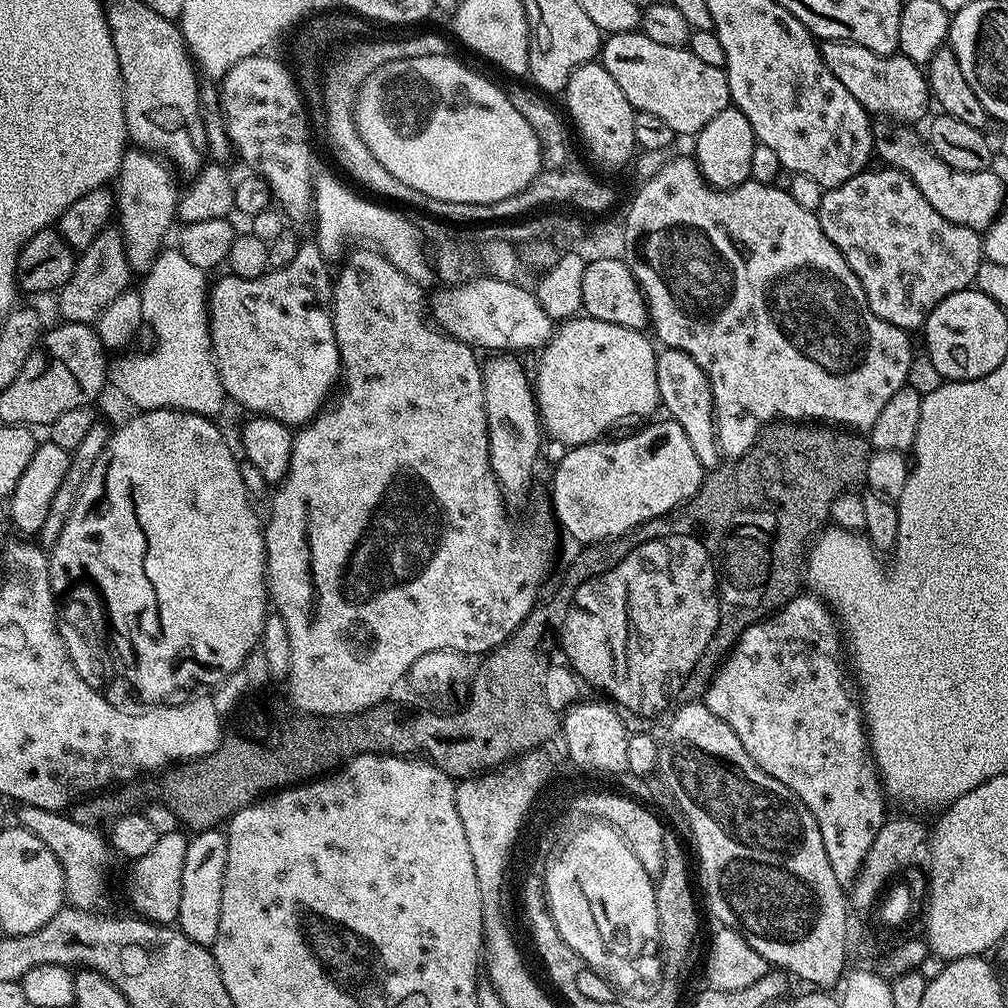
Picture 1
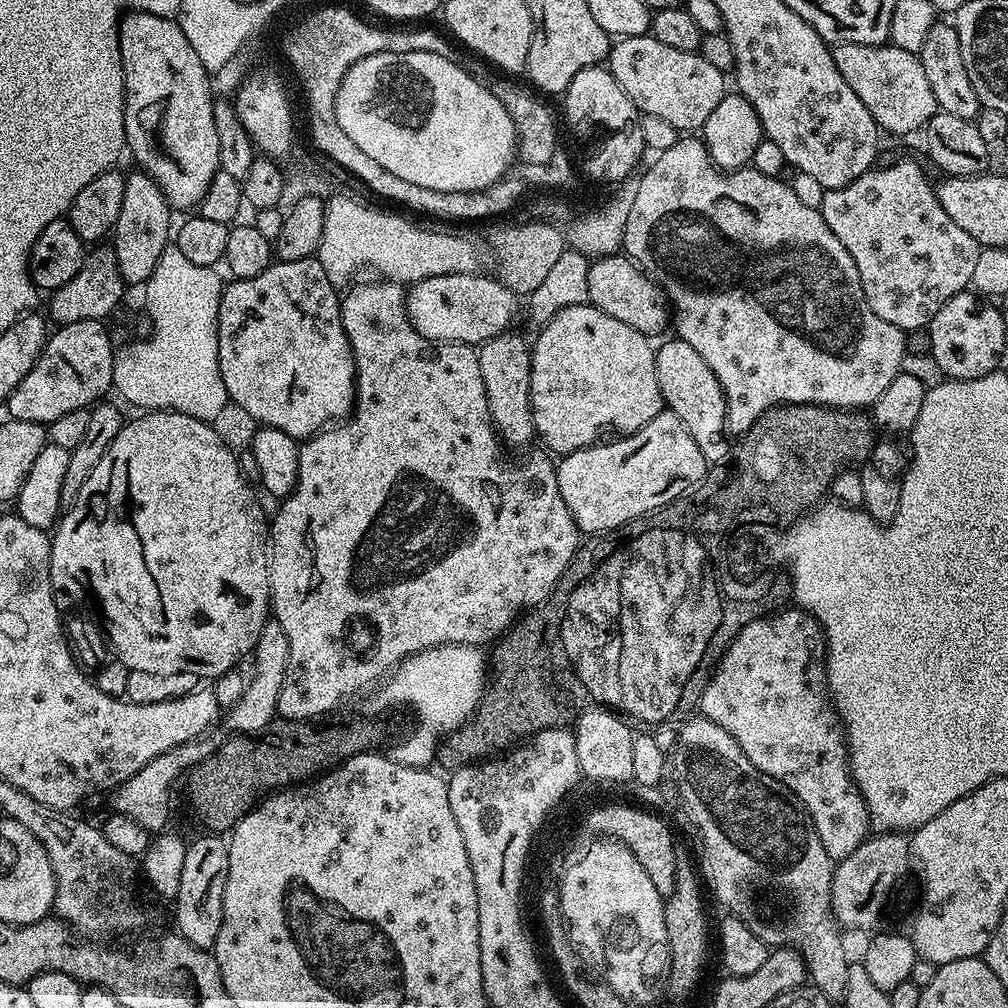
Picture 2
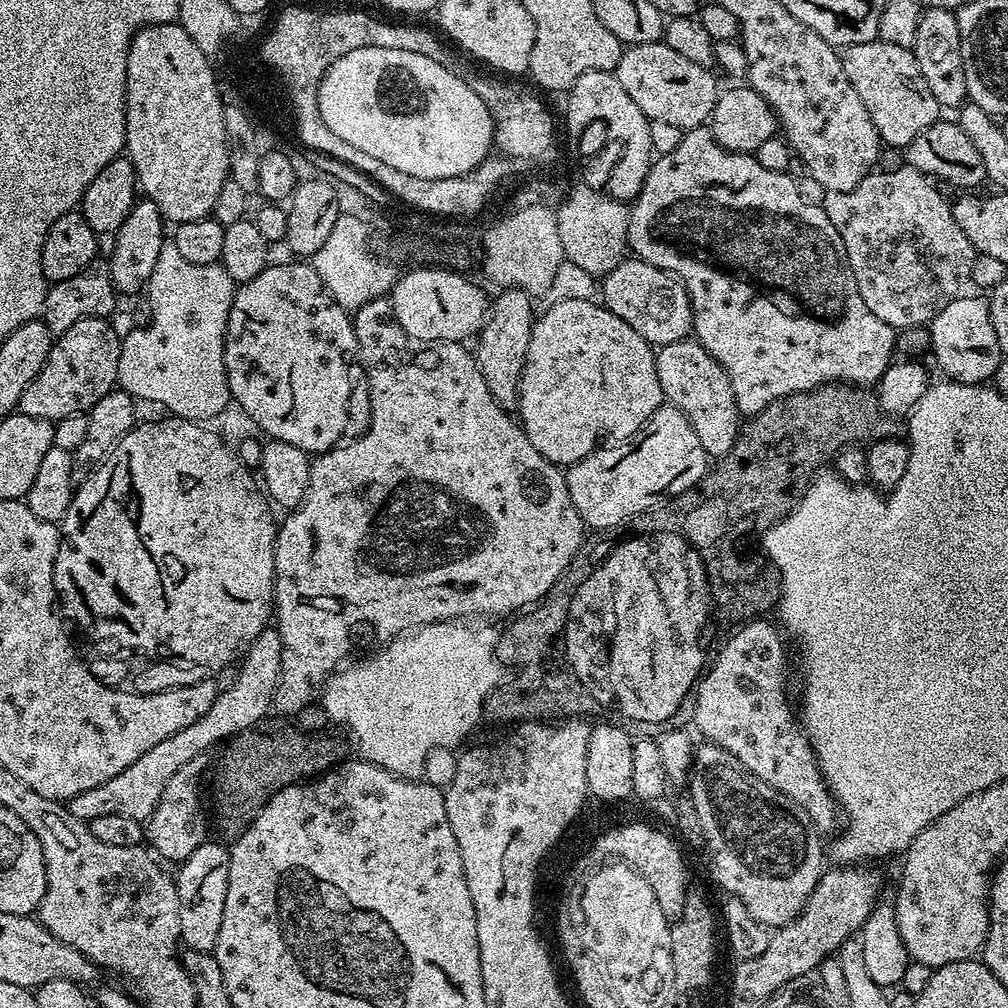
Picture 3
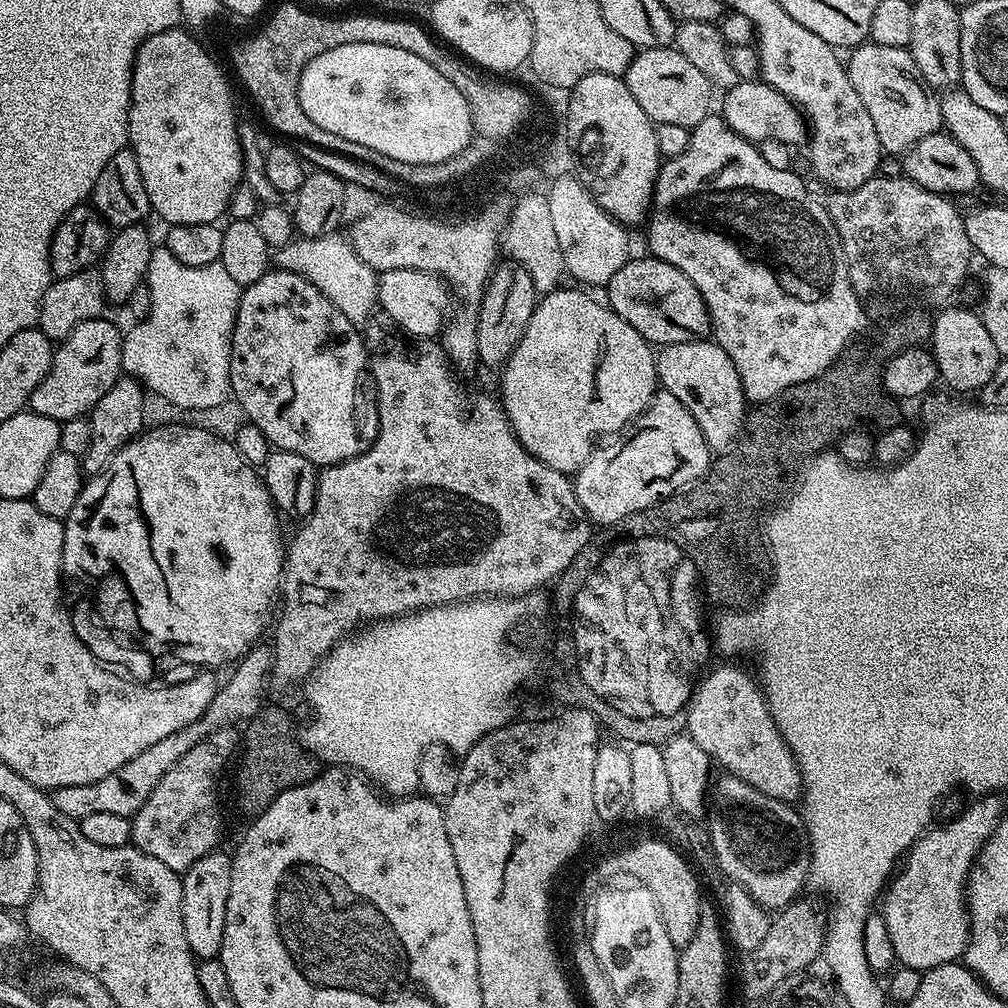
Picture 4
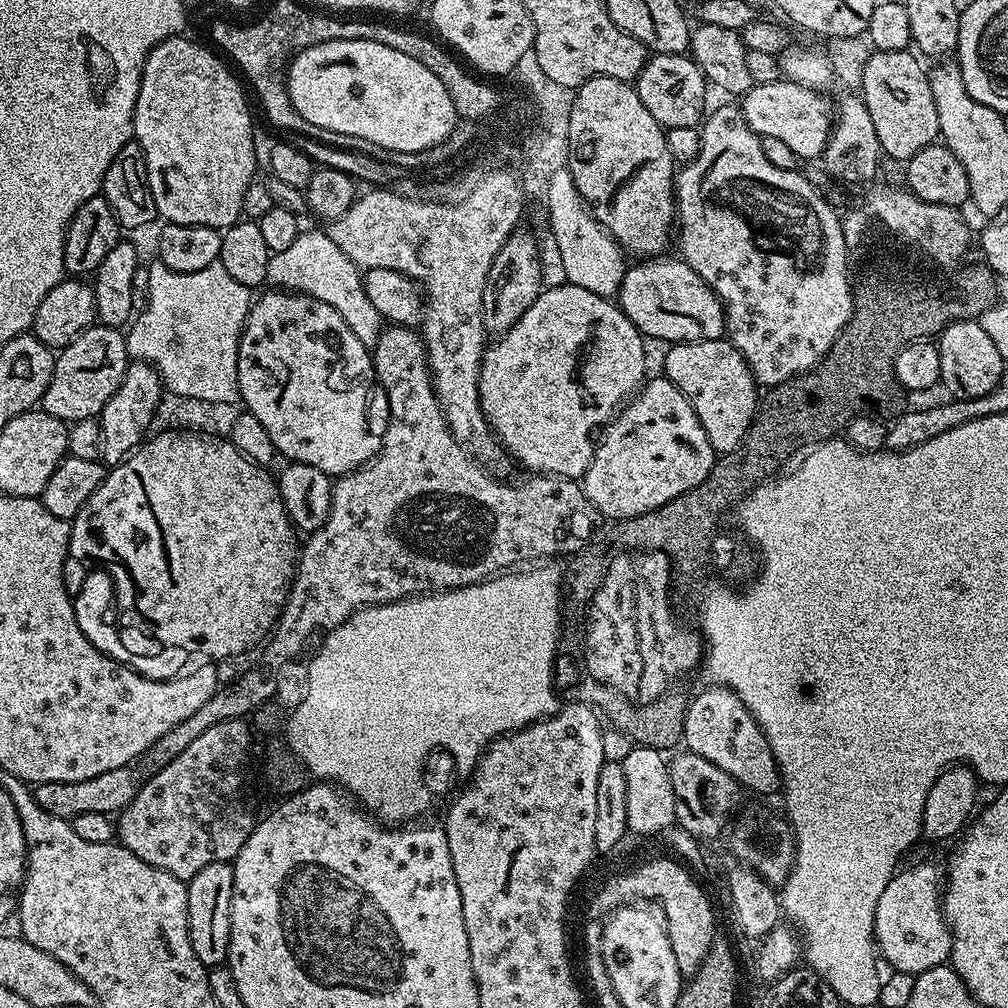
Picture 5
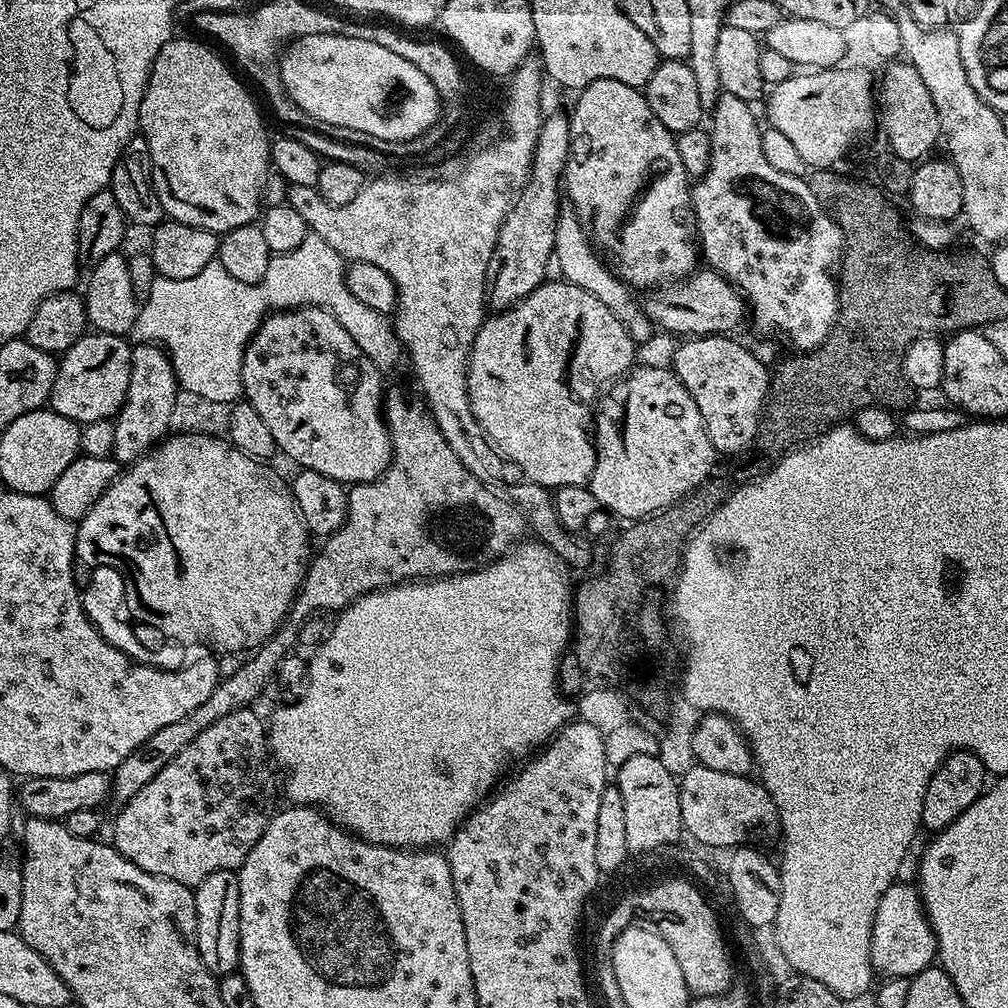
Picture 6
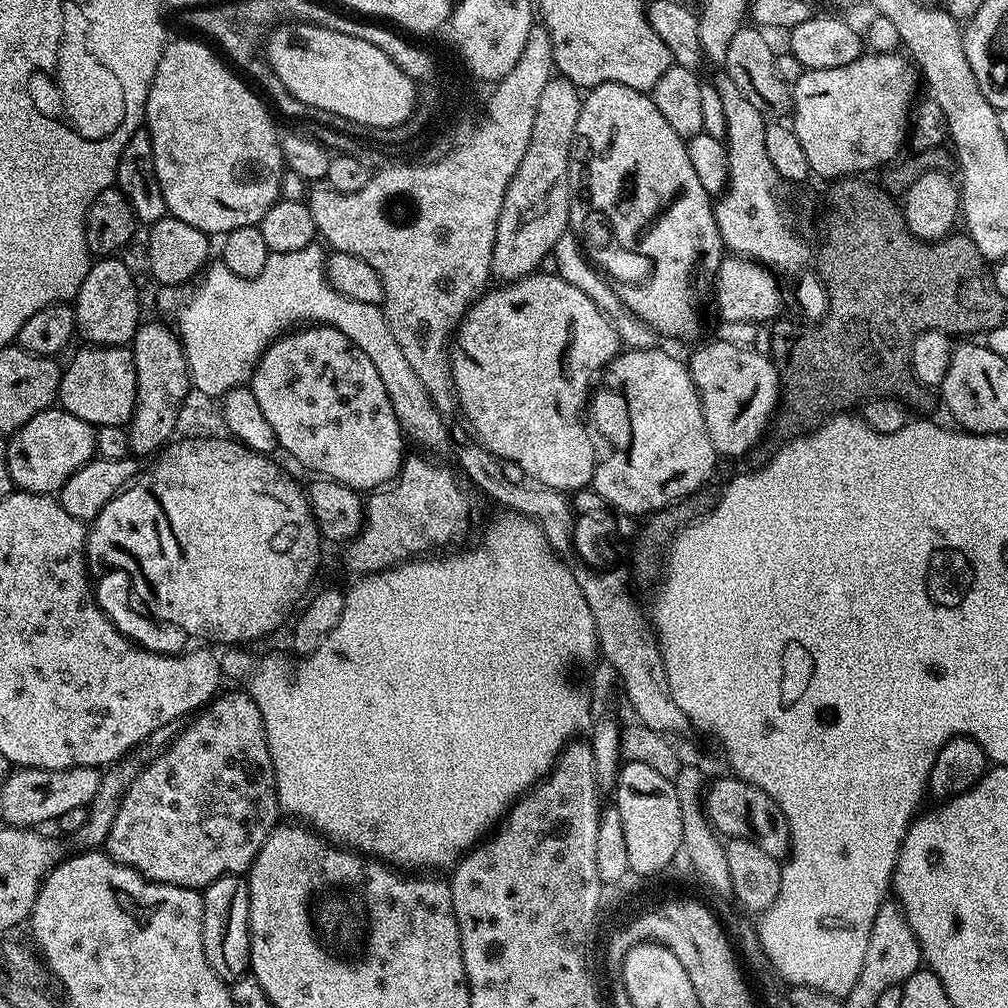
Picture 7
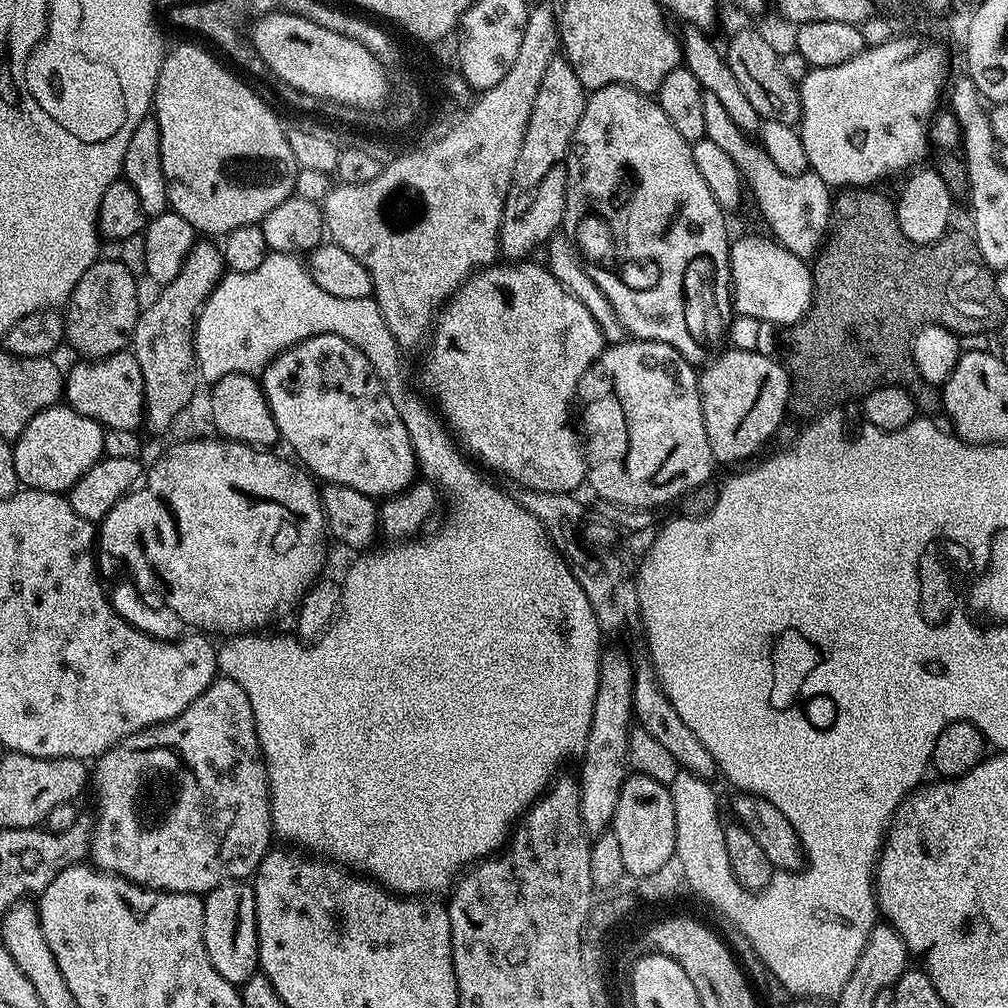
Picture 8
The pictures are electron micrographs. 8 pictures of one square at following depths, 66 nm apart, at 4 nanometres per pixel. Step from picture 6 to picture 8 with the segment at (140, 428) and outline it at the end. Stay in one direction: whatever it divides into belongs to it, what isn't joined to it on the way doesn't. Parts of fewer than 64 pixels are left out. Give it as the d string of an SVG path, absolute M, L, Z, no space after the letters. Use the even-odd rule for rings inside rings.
M208 238L201 239L190 250L178 278L163 285L152 305L145 307L132 331L130 351L142 366L144 383L144 422L143 427L152 432L167 433L174 422L174 414L194 398L198 391L198 373L194 354L194 334L196 315L208 300L209 294L224 275L224 254Z

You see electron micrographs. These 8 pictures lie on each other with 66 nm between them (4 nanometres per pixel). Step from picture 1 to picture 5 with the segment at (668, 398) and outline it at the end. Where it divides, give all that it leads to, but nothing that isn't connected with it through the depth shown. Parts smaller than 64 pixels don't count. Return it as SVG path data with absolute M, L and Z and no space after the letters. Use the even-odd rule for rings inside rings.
M726 338L674 344L667 351L663 375L682 390L694 414L698 414L712 451L717 454L737 451L748 435L758 407L758 385L746 358Z

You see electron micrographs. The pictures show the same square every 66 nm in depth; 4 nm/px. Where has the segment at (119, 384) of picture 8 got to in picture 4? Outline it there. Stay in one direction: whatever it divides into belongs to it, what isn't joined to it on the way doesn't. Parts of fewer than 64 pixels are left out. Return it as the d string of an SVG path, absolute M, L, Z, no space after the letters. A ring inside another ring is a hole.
M108 318L87 320L78 325L69 336L64 337L63 340L55 345L50 370L46 374L46 378L42 378L42 382L32 395L30 401L31 411L38 414L46 414L46 418L54 418L61 422L70 418L88 416L98 402L98 398L102 398L102 394L106 394L106 390L110 390L110 386L114 386L114 382L119 380L122 375L120 367L122 362L121 339L121 329L116 329L108 321Z

